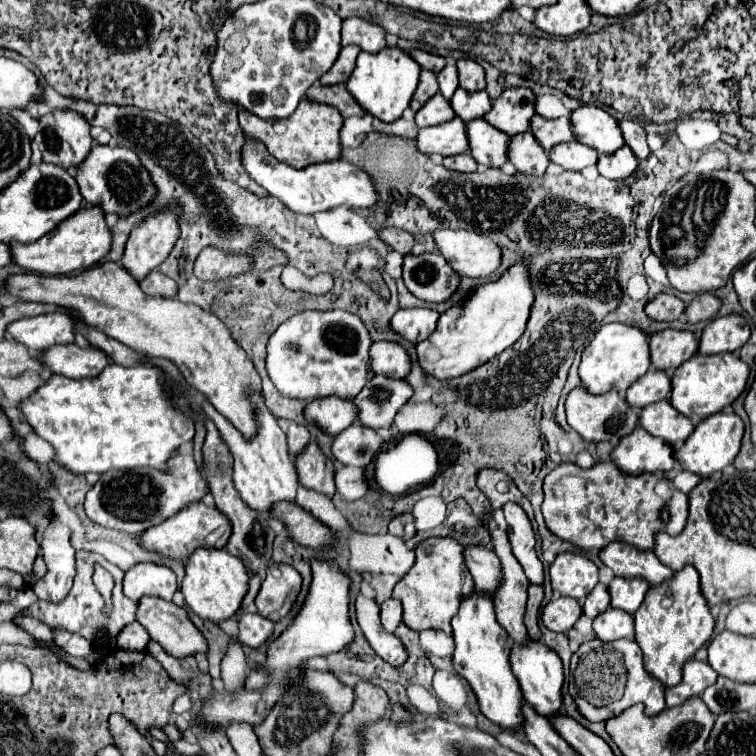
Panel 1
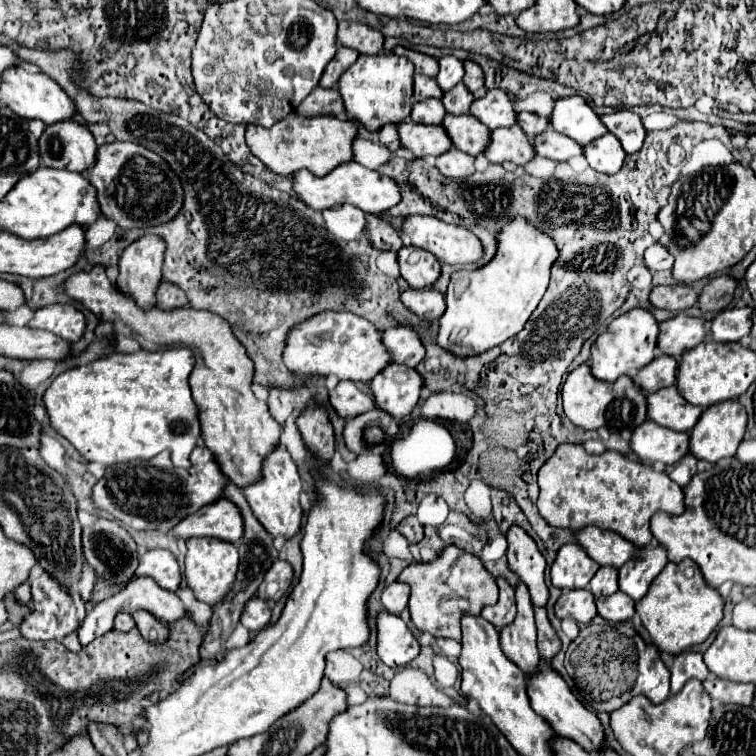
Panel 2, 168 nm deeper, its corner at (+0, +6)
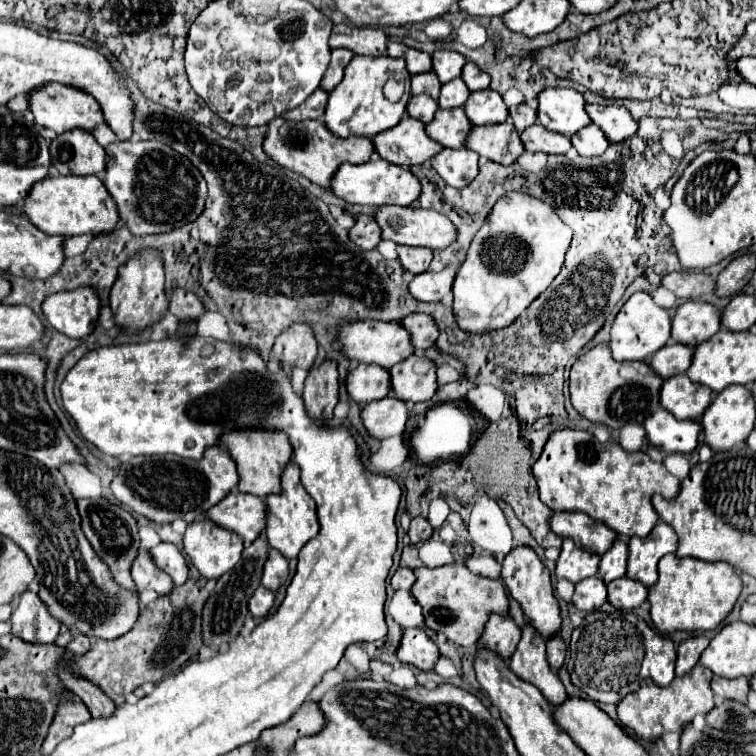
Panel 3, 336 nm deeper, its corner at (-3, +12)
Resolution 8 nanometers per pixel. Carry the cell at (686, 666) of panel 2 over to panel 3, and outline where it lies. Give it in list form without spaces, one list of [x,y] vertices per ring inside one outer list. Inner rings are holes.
[[[594,610],[586,614],[582,624],[572,632],[568,672],[572,684],[588,694],[590,700],[618,704],[618,700],[634,692],[644,678],[652,678],[656,686],[668,686],[674,678],[674,664],[676,676],[690,672],[698,664],[698,658],[708,642],[710,640],[706,636],[692,636],[680,642],[676,660],[676,646],[672,638],[652,630],[638,614],[624,610]]]

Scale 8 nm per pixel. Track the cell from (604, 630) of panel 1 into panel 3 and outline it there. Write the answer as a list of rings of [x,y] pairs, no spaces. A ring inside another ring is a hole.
[[[622,576],[608,584],[608,602],[620,610],[636,610],[646,600],[646,592],[644,584]]]

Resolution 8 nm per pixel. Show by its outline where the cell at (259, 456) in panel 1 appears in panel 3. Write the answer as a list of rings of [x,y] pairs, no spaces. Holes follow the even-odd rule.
[[[292,462],[286,466],[286,470],[282,474],[282,494],[268,496],[266,504],[268,504],[268,522],[266,522],[268,544],[272,548],[276,548],[278,552],[282,552],[282,556],[288,560],[298,558],[298,552],[302,550],[302,546],[308,540],[312,540],[320,528],[318,518],[316,518],[314,500],[312,500],[312,496],[308,496],[308,492],[304,490],[304,486],[300,482],[298,466],[294,466]]]

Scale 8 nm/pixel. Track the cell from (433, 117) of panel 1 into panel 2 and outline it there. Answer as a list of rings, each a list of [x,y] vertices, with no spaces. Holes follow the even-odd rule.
[[[427,98],[423,102],[417,102],[411,110],[413,122],[421,122],[421,124],[441,124],[445,114],[447,114],[445,106],[439,98]]]

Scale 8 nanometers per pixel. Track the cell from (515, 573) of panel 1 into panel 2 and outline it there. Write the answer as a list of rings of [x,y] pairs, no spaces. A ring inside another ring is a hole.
[[[517,582],[517,614],[515,620],[501,630],[501,648],[507,658],[513,660],[525,674],[537,670],[539,652],[537,652],[537,632],[533,620],[533,604],[529,602],[529,590],[523,582]]]

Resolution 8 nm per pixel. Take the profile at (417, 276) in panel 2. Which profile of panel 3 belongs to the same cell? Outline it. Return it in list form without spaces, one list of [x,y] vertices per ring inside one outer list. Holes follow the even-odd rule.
[[[398,246],[398,258],[402,266],[412,274],[422,274],[428,270],[432,262],[430,248],[412,248],[412,246]]]

